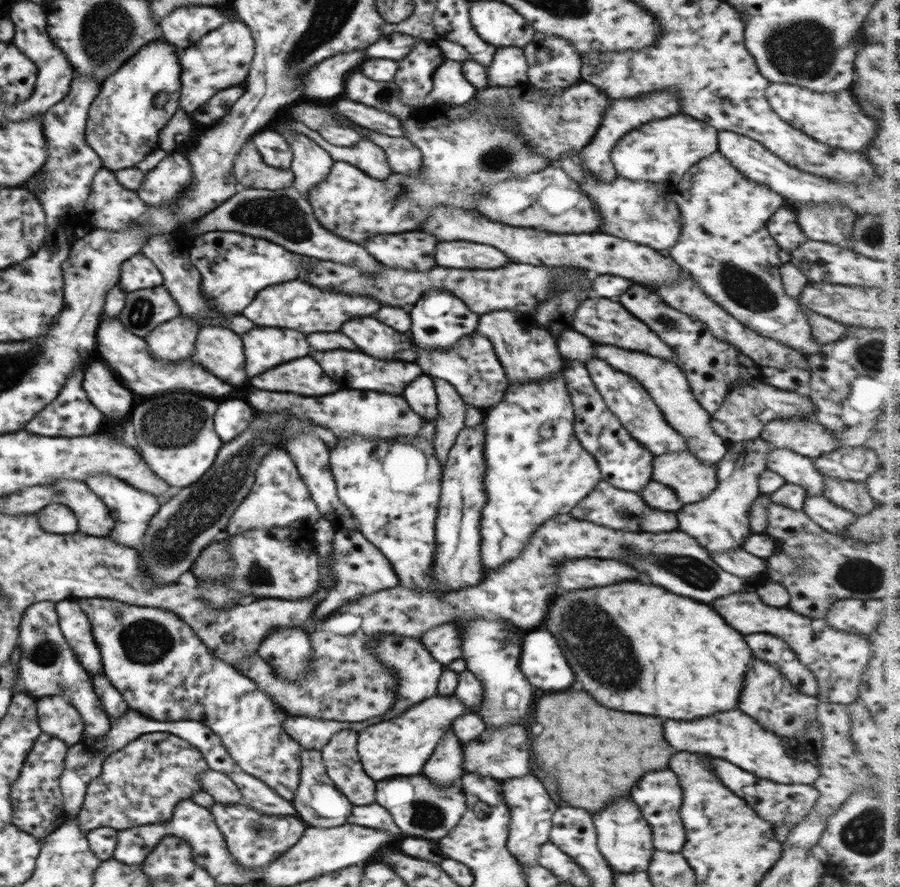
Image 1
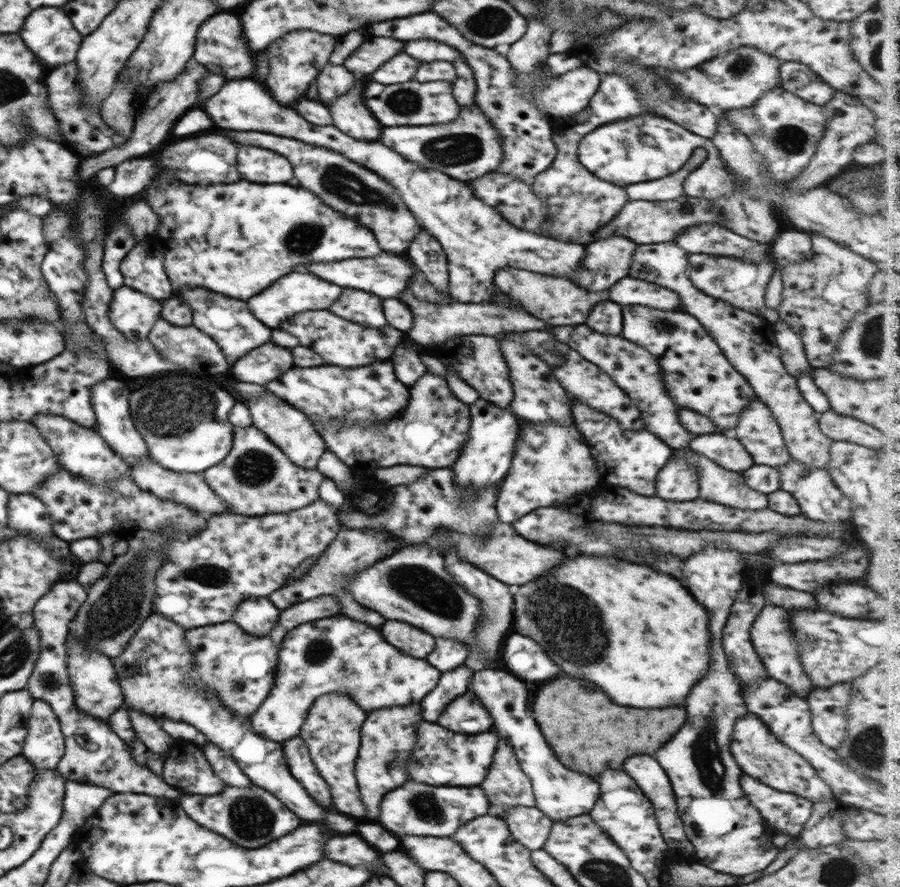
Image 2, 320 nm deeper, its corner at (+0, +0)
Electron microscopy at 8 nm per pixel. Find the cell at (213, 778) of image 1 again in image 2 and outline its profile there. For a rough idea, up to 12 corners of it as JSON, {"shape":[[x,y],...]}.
{"shape":[[174,740],[162,778],[185,794],[220,794],[202,747]]}

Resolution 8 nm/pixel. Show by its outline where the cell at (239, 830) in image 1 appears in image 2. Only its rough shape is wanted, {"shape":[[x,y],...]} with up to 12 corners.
{"shape":[[254,783],[220,794],[184,794],[200,826],[245,849],[302,822]]}

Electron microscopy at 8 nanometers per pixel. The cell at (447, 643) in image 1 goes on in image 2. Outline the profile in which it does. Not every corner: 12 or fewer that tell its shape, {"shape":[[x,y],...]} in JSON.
{"shape":[[387,620],[388,644],[414,658],[435,649],[435,637],[407,622]]}

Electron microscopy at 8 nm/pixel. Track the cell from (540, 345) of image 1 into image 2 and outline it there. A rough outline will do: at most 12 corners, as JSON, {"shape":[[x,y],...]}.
{"shape":[[503,332],[514,397],[522,422],[575,426],[570,396],[552,369]]}

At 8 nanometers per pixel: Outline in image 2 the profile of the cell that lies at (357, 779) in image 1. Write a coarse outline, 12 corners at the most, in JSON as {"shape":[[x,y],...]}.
{"shape":[[314,701],[299,732],[336,810],[364,816],[355,762],[367,712]]}

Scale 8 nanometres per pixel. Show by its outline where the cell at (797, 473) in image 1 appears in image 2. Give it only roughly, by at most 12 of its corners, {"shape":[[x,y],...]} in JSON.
{"shape":[[760,399],[734,429],[754,463],[791,459],[780,425]]}

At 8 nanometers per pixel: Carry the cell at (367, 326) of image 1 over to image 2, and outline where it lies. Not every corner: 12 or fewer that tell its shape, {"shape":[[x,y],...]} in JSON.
{"shape":[[344,288],[330,312],[368,328],[387,322],[383,301]]}

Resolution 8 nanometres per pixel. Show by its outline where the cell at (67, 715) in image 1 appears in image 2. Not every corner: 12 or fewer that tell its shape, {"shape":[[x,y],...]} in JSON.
{"shape":[[35,700],[21,755],[56,770],[65,738],[56,713]]}

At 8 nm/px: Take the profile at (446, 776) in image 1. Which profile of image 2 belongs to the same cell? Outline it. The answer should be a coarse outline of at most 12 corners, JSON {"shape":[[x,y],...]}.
{"shape":[[465,664],[441,673],[418,703],[423,720],[436,723],[446,704],[469,690]]}

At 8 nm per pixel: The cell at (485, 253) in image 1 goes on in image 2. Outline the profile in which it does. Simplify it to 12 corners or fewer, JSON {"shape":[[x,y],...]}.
{"shape":[[507,266],[495,286],[554,327],[580,325],[608,290]]}

